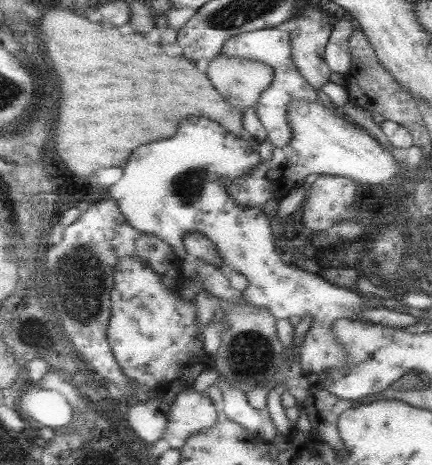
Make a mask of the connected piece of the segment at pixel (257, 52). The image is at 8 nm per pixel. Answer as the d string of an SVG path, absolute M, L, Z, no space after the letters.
M256 29L246 33L239 33L230 37L222 45L220 54L238 58L240 60L252 60L262 62L272 68L272 79L264 89L258 101L254 104L254 111L258 121L265 129L265 140L274 148L282 148L290 142L290 129L286 123L286 106L290 100L304 100L306 102L316 102L316 92L312 86L302 78L296 71L290 53L290 43L288 43L288 32L278 31L278 29Z

